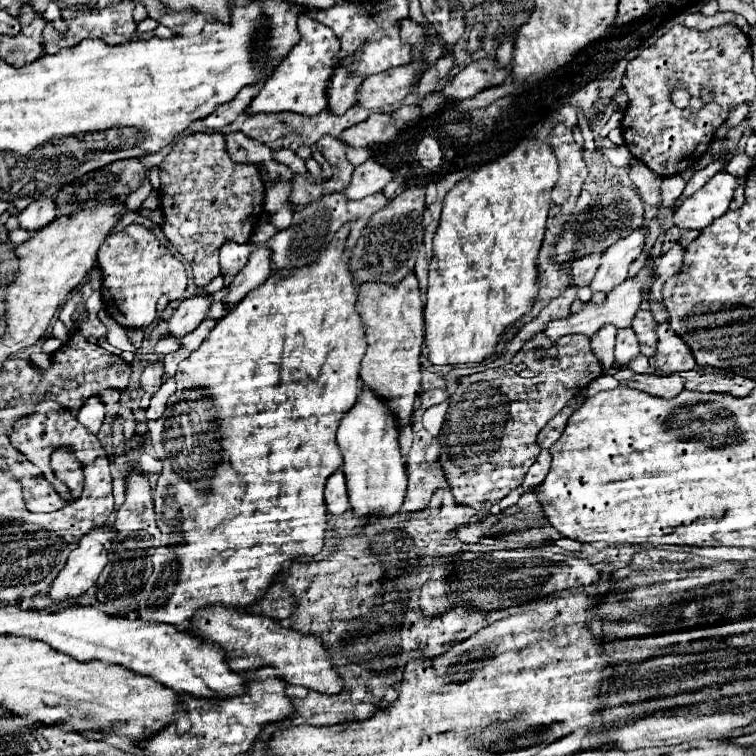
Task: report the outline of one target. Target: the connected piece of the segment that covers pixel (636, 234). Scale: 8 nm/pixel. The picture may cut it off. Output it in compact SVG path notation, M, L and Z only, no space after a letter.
M635 229L629 237L621 239L613 247L609 247L601 257L601 265L595 273L589 289L593 293L597 293L597 291L609 293L613 287L617 287L617 283L623 283L627 279L629 265L639 257L643 243L645 243L643 229Z

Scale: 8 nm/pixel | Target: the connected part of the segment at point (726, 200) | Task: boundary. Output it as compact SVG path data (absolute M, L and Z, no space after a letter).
M719 171L711 177L701 191L695 191L683 205L673 213L673 225L679 229L697 229L709 227L717 217L721 217L733 199L733 191L739 187L737 177L727 171Z

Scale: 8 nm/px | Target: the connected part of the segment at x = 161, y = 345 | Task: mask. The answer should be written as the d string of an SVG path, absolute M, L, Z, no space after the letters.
M173 335L163 337L163 339L157 343L157 347L155 347L155 355L157 355L157 359L161 359L161 357L165 357L167 353L179 349L179 343L181 343L181 339L177 339L177 337L173 337Z

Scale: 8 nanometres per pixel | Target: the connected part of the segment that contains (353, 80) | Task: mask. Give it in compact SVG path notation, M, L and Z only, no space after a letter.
M337 67L329 79L327 87L327 107L335 115L343 115L349 107L355 105L355 95L361 85L361 79L353 73L347 73L345 67Z

